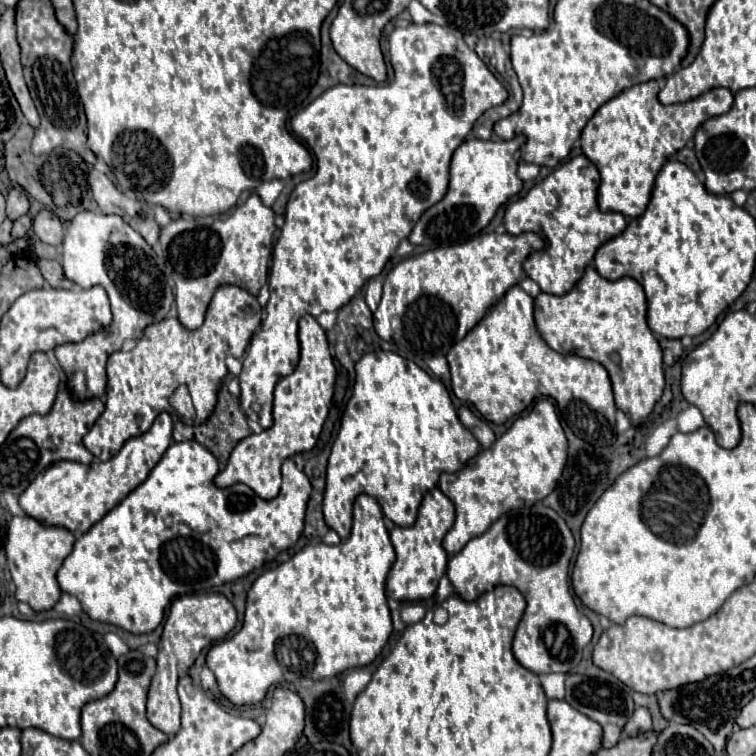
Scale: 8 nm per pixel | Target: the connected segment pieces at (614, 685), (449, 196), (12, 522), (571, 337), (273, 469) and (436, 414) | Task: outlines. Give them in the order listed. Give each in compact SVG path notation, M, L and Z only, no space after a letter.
M569 673L565 679L565 701L575 707L577 711L581 711L583 715L591 717L593 721L597 721L603 727L603 739L601 739L601 747L613 747L617 745L623 725L627 723L627 719L633 715L633 697L631 697L631 689L621 683L617 677L609 675L605 679L601 677L587 677L587 675L577 675L577 673Z
M517 135L511 141L467 139L461 143L453 153L449 191L437 205L429 207L421 215L409 235L409 241L413 245L445 247L465 243L479 235L489 225L495 211L523 189L523 181L517 177L517 153L523 143L523 135Z
M13 515L13 517L9 517L7 525L9 525L9 529L7 529L5 553L7 553L7 567L9 567L13 583L17 587L15 597L19 601L29 603L35 611L51 609L61 597L61 589L57 585L55 573L61 567L63 559L71 553L75 535L65 527L45 525L29 515L25 515L25 517Z
M593 265L565 295L539 293L535 297L535 325L545 343L557 353L573 353L599 361L613 383L615 403L639 425L663 395L661 347L647 325L647 299L633 277L609 281Z
M309 313L299 319L299 363L291 375L281 377L275 385L273 399L273 427L259 435L241 439L229 455L227 467L217 473L215 485L229 487L235 483L249 485L261 499L273 499L281 485L281 463L287 457L313 449L321 427L327 419L335 387L335 365L329 353L325 331Z
M365 353L355 363L353 395L343 411L341 427L333 441L331 455L327 461L327 487L323 497L325 523L333 531L337 531L341 539L347 537L351 531L353 501L359 493L367 493L377 499L377 503L383 507L383 513L395 525L413 525L423 495L437 485L441 471L459 471L477 453L477 439L473 437L473 433L469 433L469 429L461 425L457 410L451 403L451 397L439 379L433 379L413 361L405 361L397 353Z

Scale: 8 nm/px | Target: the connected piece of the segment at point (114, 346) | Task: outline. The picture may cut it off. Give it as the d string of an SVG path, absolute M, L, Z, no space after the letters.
M103 215L103 217L111 225L111 231L107 239L105 259L99 265L101 271L97 271L99 275L97 275L97 281L93 283L101 285L107 291L111 301L113 321L107 329L101 329L79 343L65 343L55 347L55 357L59 359L67 375L67 383L75 399L101 397L107 385L107 377L105 377L107 357L113 351L119 351L123 341L141 337L147 325L165 319L173 305L173 289L165 283L165 277L155 263L155 251L151 249L151 245L147 245L147 241L133 227L129 227L121 217L117 215Z

